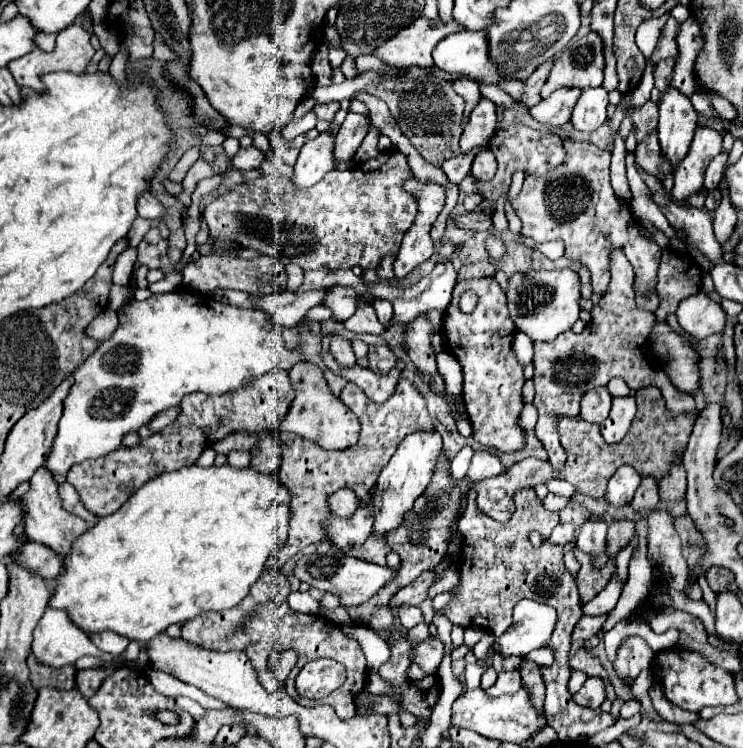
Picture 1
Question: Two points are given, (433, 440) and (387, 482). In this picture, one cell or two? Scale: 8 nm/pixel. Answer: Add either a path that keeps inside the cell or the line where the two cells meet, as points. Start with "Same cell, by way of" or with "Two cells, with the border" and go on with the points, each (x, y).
Same cell, by way of (418, 453), (385, 479)

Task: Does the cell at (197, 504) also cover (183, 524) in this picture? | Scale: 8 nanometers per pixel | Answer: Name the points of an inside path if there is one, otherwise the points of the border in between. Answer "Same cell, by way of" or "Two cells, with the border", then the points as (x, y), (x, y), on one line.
Same cell, by way of (179, 522)

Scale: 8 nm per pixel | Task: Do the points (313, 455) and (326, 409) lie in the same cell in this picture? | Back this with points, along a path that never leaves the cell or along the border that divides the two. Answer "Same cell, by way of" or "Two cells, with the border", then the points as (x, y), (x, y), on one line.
Two cells, with the border (292, 432), (302, 437), (302, 439), (312, 441), (312, 443), (319, 445), (320, 447), (322, 447), (322, 449), (344, 449)

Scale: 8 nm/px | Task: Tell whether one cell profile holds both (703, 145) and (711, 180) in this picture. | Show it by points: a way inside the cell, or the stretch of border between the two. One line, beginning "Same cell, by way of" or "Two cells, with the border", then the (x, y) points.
Two cells, with the border (703, 187), (704, 176), (709, 163), (712, 161), (712, 159), (714, 159), (714, 157), (716, 157), (718, 154), (722, 152)

